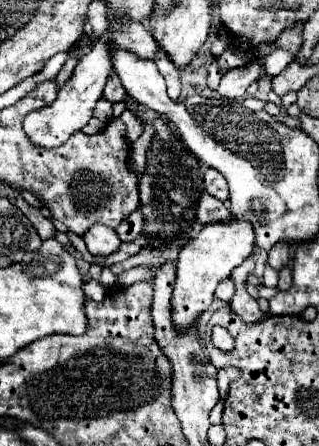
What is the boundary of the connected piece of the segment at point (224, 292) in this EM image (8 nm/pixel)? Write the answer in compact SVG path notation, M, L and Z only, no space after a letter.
M223 279L219 285L217 285L217 291L215 291L215 297L229 303L231 297L233 297L233 291L235 291L235 285L231 279Z

